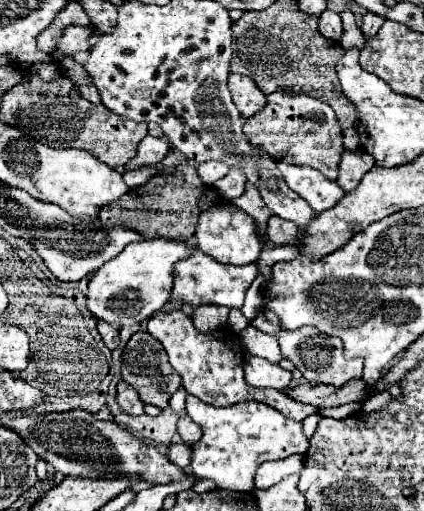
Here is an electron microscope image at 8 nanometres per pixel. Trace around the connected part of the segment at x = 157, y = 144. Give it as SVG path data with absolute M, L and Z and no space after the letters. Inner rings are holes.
M144 137L144 141L140 141L138 145L138 153L132 161L128 161L124 167L120 167L120 173L126 171L134 171L134 169L142 169L142 167L150 167L156 165L164 159L164 155L168 153L168 137Z

